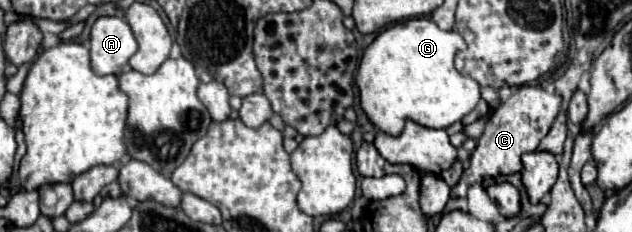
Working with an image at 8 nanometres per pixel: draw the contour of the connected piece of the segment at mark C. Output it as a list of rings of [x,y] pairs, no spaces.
[[[522,85],[518,87],[506,103],[502,103],[486,123],[482,137],[476,143],[476,149],[470,159],[470,167],[464,173],[468,185],[482,183],[484,179],[518,173],[522,169],[520,157],[524,153],[536,151],[538,143],[548,135],[558,111],[562,97],[558,93],[548,93],[540,85]]]

